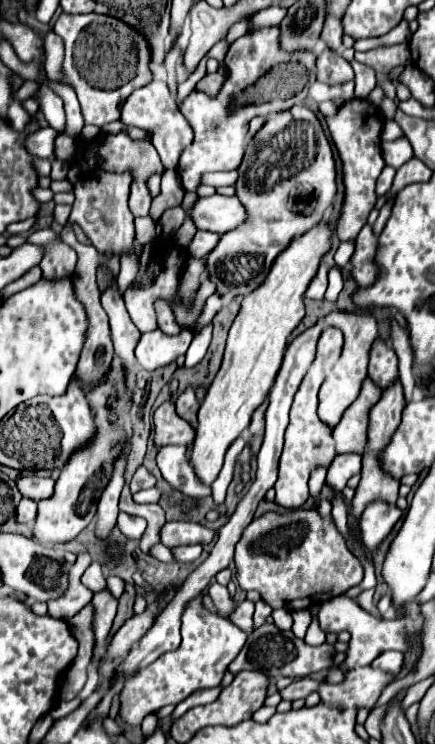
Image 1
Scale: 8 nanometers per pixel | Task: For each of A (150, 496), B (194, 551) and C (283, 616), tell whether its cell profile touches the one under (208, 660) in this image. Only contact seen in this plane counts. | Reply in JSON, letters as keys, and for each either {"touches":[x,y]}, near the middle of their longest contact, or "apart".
{"A":"apart","B":"apart","C":"apart"}

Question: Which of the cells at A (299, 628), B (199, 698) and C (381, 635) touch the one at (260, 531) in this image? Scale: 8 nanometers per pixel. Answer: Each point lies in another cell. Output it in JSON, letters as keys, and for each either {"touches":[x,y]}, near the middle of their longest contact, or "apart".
{"A":{"touches":[300,609]},"B":"apart","C":{"touches":[332,597]}}

